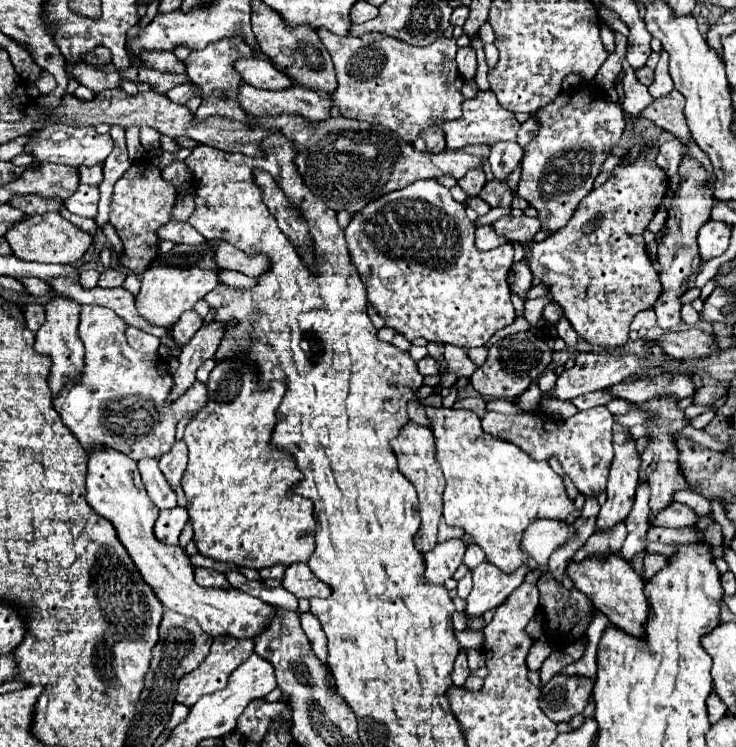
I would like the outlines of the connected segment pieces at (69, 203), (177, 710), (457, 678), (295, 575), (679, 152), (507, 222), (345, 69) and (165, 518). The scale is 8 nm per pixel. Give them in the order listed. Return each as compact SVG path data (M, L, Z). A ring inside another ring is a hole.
M80 185L66 201L64 207L80 217L90 217L94 219L98 215L98 199L100 191L94 185Z
M176 705L174 707L174 711L172 711L172 717L170 717L170 721L168 721L168 725L166 725L166 731L170 731L170 729L174 729L186 715L188 715L188 707L182 707L182 705Z
M462 649L460 655L456 657L456 663L454 663L454 673L452 673L454 685L456 685L456 687L464 687L468 675L470 675L470 669L468 669L468 663L466 663L466 653L464 653L464 649Z
M294 563L286 569L282 587L296 595L298 599L312 599L312 597L328 597L332 589L316 579L316 575L306 567L306 563Z
M672 139L672 141L666 141L664 145L660 145L658 155L656 155L656 165L660 165L660 169L664 169L664 173L668 177L672 177L678 171L678 163L684 153L694 155L694 159L698 159L704 165L704 169L710 171L710 163L706 163L706 155L702 155L702 151L698 151L698 145L694 141L684 145L684 143L678 143L678 139Z
M506 215L506 217L498 219L494 227L496 227L496 233L504 235L508 241L528 243L540 231L542 223L538 219L532 219L532 217L526 217L526 215L522 215L522 217Z
M322 27L318 35L334 61L338 89L332 99L342 117L390 127L408 143L418 137L422 127L458 119L464 101L460 93L464 79L460 77L454 61L458 51L454 37L436 39L426 47L412 47L382 33L338 37Z
M182 507L160 511L158 521L154 523L154 535L168 545L178 545L178 537L188 521L188 513Z

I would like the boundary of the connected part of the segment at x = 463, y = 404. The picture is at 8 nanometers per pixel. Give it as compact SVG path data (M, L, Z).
M472 397L472 399L460 399L454 403L456 409L468 409L472 413L476 413L478 417L482 417L486 413L486 401L482 397Z

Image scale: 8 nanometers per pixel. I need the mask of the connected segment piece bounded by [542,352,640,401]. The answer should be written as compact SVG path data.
M581 352L576 355L574 367L560 373L554 389L542 393L542 397L554 397L560 401L572 401L578 395L606 389L614 383L624 381L640 365L638 357L616 359L612 355L594 355Z

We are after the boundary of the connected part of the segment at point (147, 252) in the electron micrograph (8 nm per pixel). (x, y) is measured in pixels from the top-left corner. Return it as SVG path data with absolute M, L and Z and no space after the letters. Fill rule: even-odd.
M150 157L134 163L116 183L112 193L110 205L110 223L114 225L120 241L122 241L122 255L120 265L130 269L134 275L142 275L154 263L158 255L158 229L170 221L174 203L176 203L176 189L162 179L162 169L152 165Z

